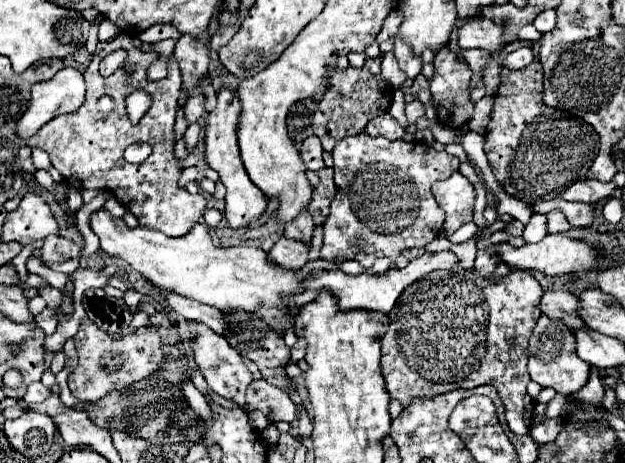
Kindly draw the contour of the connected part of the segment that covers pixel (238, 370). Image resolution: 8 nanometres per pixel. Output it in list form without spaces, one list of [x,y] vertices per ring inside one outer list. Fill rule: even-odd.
[[[193,324],[191,332],[193,332],[195,362],[201,370],[201,374],[205,376],[209,388],[219,396],[229,398],[229,400],[237,402],[239,406],[245,406],[245,390],[247,390],[249,382],[253,380],[253,374],[245,366],[241,354],[235,348],[231,348],[225,338],[221,338],[219,334],[213,334],[213,330],[209,330],[205,324]]]

